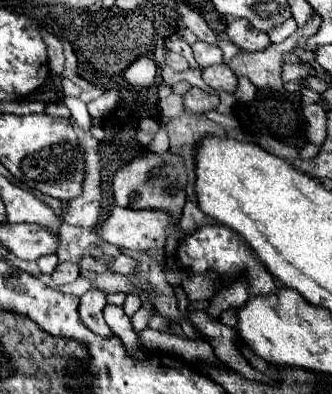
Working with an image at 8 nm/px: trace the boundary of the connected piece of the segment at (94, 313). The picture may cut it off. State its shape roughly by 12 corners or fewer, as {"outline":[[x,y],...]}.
{"outline":[[85,292],[79,300],[81,322],[95,334],[111,338],[103,320],[105,292]]}

